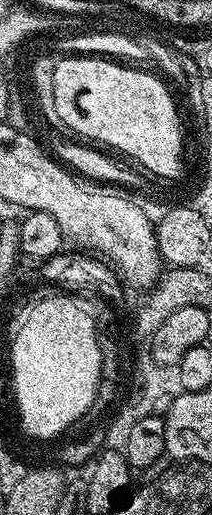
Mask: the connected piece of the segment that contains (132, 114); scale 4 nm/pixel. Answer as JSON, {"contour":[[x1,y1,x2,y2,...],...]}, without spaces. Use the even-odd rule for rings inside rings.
{"contour":[[64,55,54,66,54,101,59,103,60,112,67,119,68,125,76,125,77,131,99,135,103,142,112,141,112,151,117,154,125,153,125,158,146,163,159,173,175,174,180,147,186,143,186,133,183,128,177,133,172,133,172,113,178,108,178,102,172,98,171,91,154,74,144,72,148,71,102,56]]}

